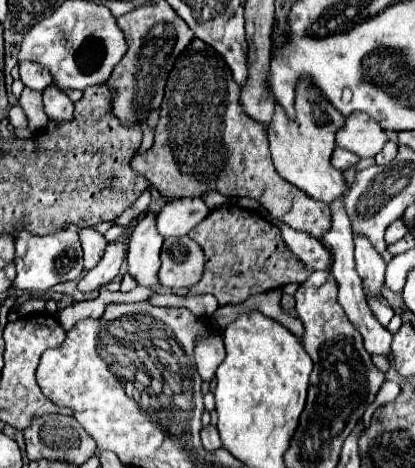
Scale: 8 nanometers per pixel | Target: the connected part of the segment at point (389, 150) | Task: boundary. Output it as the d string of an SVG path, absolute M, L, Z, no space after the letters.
M389 141L389 143L383 147L383 151L381 151L379 155L375 155L375 163L377 163L377 165L387 165L387 163L391 163L391 161L395 159L395 155L397 155L397 143Z

